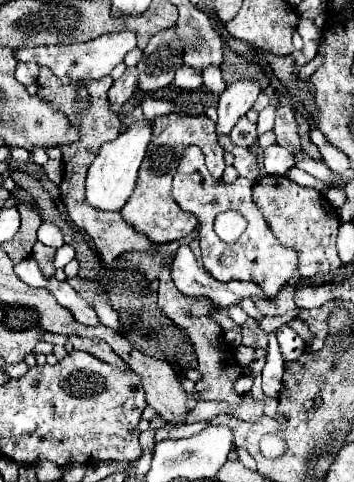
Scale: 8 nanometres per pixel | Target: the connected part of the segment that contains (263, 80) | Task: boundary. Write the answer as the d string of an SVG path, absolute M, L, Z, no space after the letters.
M227 45L223 47L223 63L221 63L221 75L227 85L241 81L241 79L253 79L261 85L261 91L269 85L269 77L257 63L249 63L245 57L235 55Z

